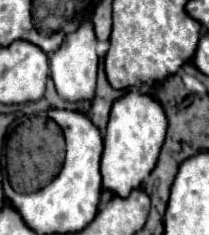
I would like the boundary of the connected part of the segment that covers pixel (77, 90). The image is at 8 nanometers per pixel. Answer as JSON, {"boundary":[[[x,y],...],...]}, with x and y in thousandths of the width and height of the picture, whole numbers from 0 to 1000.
{"boundary":[[[397,94],[368,136],[311,153],[292,204],[244,247],[244,332],[263,349],[273,400],[321,434],[378,434],[378,426],[445,426],[455,409],[455,340],[464,340],[464,162],[445,136],[445,111],[426,94]]]}

